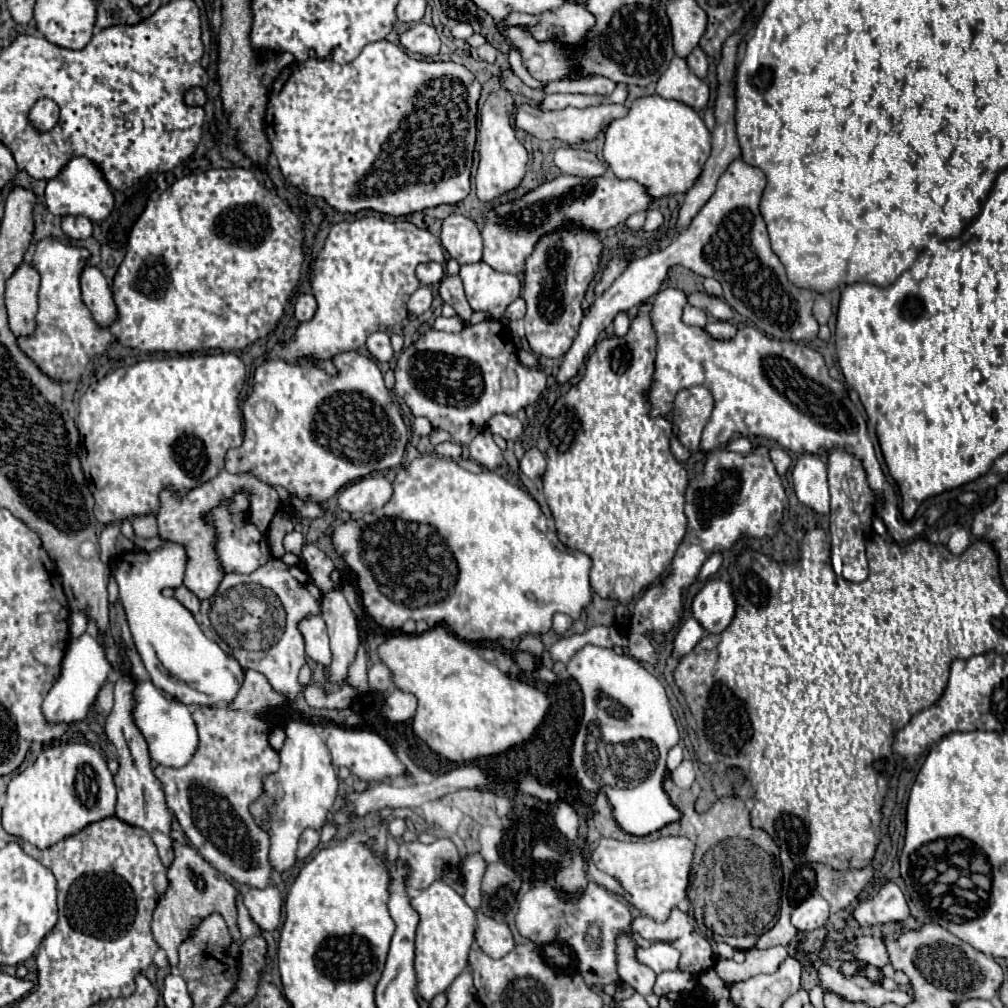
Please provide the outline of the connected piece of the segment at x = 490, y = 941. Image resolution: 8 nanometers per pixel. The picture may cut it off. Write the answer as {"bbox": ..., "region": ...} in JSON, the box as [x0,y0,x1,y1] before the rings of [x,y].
{"bbox":[476,914,514,958],"region":[[[478,914],[476,942],[492,958],[502,958],[514,948],[514,936],[510,928],[502,922],[486,918],[484,914]]]}

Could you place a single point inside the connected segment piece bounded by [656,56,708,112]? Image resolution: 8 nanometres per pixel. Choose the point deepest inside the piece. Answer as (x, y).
(677, 83)

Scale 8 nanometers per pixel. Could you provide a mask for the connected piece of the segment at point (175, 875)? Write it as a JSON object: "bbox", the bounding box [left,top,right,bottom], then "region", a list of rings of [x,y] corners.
{"bbox":[152,840,240,966],"region":[[[174,840],[174,862],[168,868],[168,888],[162,896],[158,896],[156,910],[152,916],[152,934],[154,940],[158,942],[160,948],[166,950],[170,966],[178,964],[178,946],[188,938],[190,930],[198,926],[198,922],[212,914],[218,912],[224,916],[228,930],[234,938],[234,944],[230,946],[230,954],[238,956],[238,946],[240,946],[240,932],[236,926],[236,888],[226,880],[224,874],[220,874],[214,866],[210,866],[194,846],[188,842],[176,842]]]}

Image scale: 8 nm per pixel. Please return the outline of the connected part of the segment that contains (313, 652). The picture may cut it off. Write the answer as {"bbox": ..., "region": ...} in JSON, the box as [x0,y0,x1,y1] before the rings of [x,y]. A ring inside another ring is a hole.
{"bbox":[298,614,330,664],"region":[[[320,614],[306,616],[300,620],[298,630],[302,632],[304,644],[306,644],[306,654],[320,664],[330,664],[330,646],[328,646],[328,634],[326,634],[326,624]]]}

